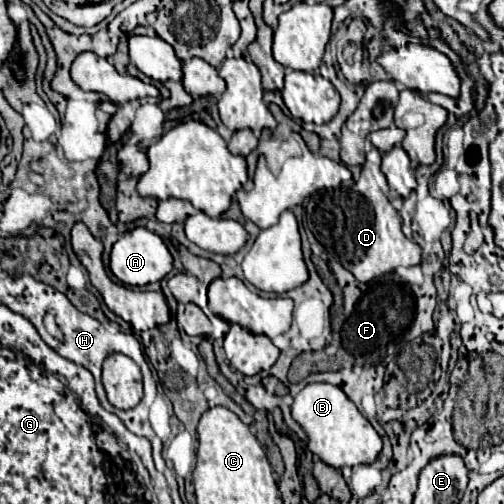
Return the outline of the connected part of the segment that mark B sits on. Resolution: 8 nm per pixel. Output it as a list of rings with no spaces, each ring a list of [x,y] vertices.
[[[307,384],[293,398],[291,414],[309,438],[307,448],[333,468],[373,464],[381,452],[381,436],[345,392],[333,384]]]

